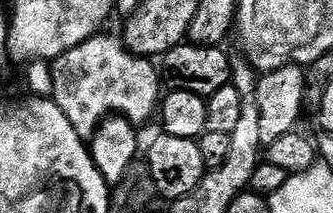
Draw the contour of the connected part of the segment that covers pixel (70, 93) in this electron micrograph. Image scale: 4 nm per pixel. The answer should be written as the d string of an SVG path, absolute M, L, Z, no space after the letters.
M97 33L54 59L51 68L54 82L59 87L55 90L55 100L70 121L84 129L85 127L95 128L107 117L113 115L127 116L135 123L143 123L142 121L157 114L159 103L164 95L164 88L162 89L160 85L160 73L155 66L157 64L151 58L134 53L119 34L118 36L104 34Z

